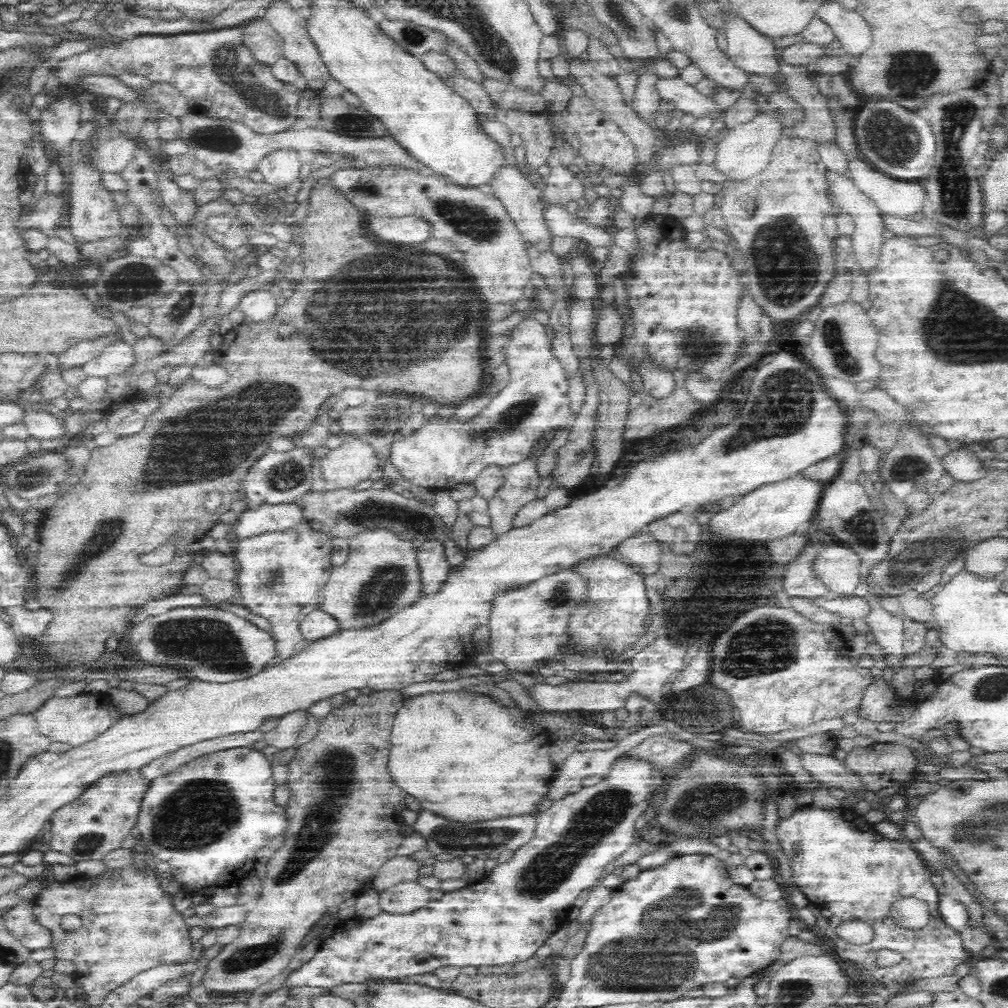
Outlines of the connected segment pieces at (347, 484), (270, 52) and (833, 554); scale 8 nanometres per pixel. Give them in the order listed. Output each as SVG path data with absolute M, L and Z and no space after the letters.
M349 435L345 438L340 446L330 451L321 458L320 461L320 475L328 482L330 487L338 489L352 489L363 480L368 479L368 476L378 469L378 458L376 457L376 450L372 447L372 443L362 439L362 437L355 437Z
M256 18L240 27L242 45L254 56L259 64L272 65L283 58L283 41L272 23L264 18Z
M830 544L815 562L816 573L833 595L852 597L862 582L862 560L852 548Z

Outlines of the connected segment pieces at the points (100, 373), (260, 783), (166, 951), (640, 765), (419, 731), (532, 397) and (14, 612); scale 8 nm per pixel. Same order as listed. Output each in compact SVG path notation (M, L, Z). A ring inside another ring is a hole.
M119 344L104 349L92 360L86 361L82 368L88 377L108 378L121 373L135 361L134 346Z
M238 747L228 750L212 752L206 756L189 760L187 763L178 765L164 776L157 776L149 781L148 788L145 790L142 800L139 802L139 814L135 827L140 830L138 842L150 850L155 860L160 860L160 868L166 869L170 876L174 877L188 893L202 891L204 887L221 887L227 884L240 883L248 874L252 874L254 865L256 864L256 852L264 846L270 846L272 840L276 838L284 838L284 832L288 828L288 816L286 816L286 808L276 804L274 792L276 792L276 780L272 775L272 761L270 757L262 753L260 750L252 750L252 747Z
M130 868L130 870L108 870L108 874L104 874L104 876L100 876L100 878L94 878L94 880L84 877L78 878L70 883L54 882L52 883L52 886L48 885L44 887L37 896L33 917L36 919L38 924L41 924L44 928L47 928L51 932L51 946L54 946L55 958L71 960L74 963L75 972L73 975L75 981L81 986L80 991L87 995L86 1004L100 1007L104 1003L106 996L108 996L112 990L126 984L129 980L138 976L140 972L144 972L144 970L152 968L153 966L182 962L193 952L191 945L192 941L190 940L188 932L189 927L183 922L182 915L172 910L171 897L162 891L159 881L155 876L157 871L158 869L151 868L148 872L140 872L136 868ZM68 914L80 916L82 919L82 926L72 932L65 932L62 930L60 927L60 920L62 920L64 916L68 916Z
M619 758L614 762L610 774L598 784L588 787L582 787L582 789L577 793L572 793L566 795L564 798L557 800L546 810L542 812L540 816L535 820L535 829L532 835L532 838L526 843L517 848L514 851L514 855L508 861L503 863L498 863L494 868L494 872L490 874L492 878L490 880L478 880L476 882L470 883L460 890L447 892L442 898L435 901L428 902L426 908L422 910L417 910L412 912L412 914L390 914L389 912L383 912L378 914L376 918L362 919L354 918L354 926L350 926L350 930L336 930L330 937L322 941L319 949L315 953L314 957L303 964L298 970L290 973L286 983L295 986L320 986L322 988L330 989L332 986L339 984L346 984L346 982L379 982L387 981L405 976L414 976L414 974L422 973L433 973L433 970L440 968L442 964L458 964L458 966L478 966L480 965L501 965L501 964L514 964L518 961L527 960L532 957L533 954L538 950L538 947L542 942L546 942L546 938L560 928L569 917L574 914L574 904L579 896L579 894L586 890L586 888L593 888L596 886L604 868L610 864L613 860L616 860L620 854L624 854L632 844L636 844L640 838L638 832L634 827L636 820L638 819L638 814L645 812L650 796L659 787L660 784L660 775L652 770L651 764L648 766L647 762L638 762L637 760L619 760Z
M458 691L431 692L404 699L389 736L387 771L403 792L416 798L423 810L458 822L482 822L530 814L553 782L549 738L517 708L504 708L488 696Z
M529 316L520 321L520 324L506 334L506 342L501 351L510 378L508 384L490 400L486 410L463 422L458 416L436 414L432 418L427 418L426 422L415 431L405 431L401 439L391 444L390 462L398 470L398 474L410 482L410 485L418 486L419 489L449 491L456 484L473 484L478 474L488 466L505 469L528 460L536 442L573 422L574 412L570 408L568 397L568 376L562 363L556 359L555 346L540 321Z
M8 607L4 609L4 617L6 617L14 628L20 630L23 636L36 638L42 636L46 632L46 628L50 626L50 622L54 620L54 614L46 608L30 611L24 610L22 607Z

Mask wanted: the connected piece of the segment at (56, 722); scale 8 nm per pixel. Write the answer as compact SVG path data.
M85 692L72 698L58 696L50 698L33 714L36 717L40 734L48 736L52 742L69 744L71 748L94 740L112 728L123 717L118 707L106 698L106 693Z

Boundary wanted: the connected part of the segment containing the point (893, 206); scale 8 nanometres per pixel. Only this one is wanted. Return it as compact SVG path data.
M859 149L852 150L845 154L847 174L853 180L858 190L861 190L868 197L873 198L882 214L898 216L902 218L914 218L922 211L927 200L924 187L921 184L912 182L898 182L894 178L877 171L870 163L867 163L861 156Z

